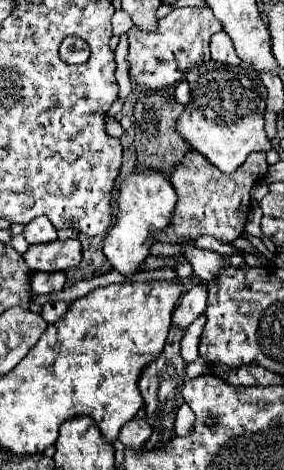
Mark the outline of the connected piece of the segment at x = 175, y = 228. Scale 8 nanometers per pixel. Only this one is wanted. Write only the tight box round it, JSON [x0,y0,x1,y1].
[155,152,267,244]

